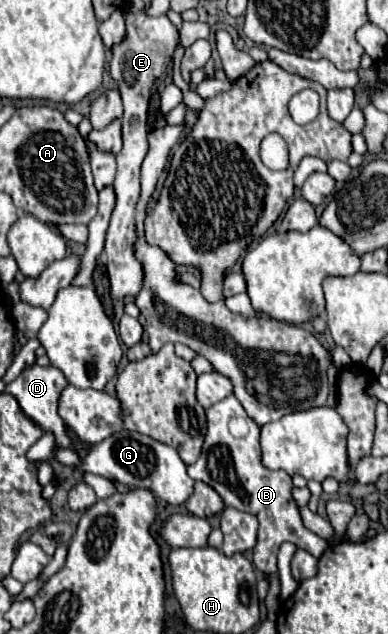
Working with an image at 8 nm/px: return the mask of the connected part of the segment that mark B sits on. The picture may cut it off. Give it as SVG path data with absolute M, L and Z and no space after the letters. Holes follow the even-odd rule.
M234 395L218 401L208 411L208 433L202 447L200 459L188 467L188 475L196 481L208 483L212 489L220 493L226 505L236 507L240 511L252 513L260 521L258 543L254 547L254 565L266 573L276 573L276 555L278 547L284 541L292 541L298 547L310 551L314 557L320 557L328 543L316 533L308 531L300 519L298 505L292 499L292 477L286 471L270 471L262 465L262 449L260 449L260 427L246 415L242 405ZM230 419L246 419L248 433L244 437L234 437L230 433Z

